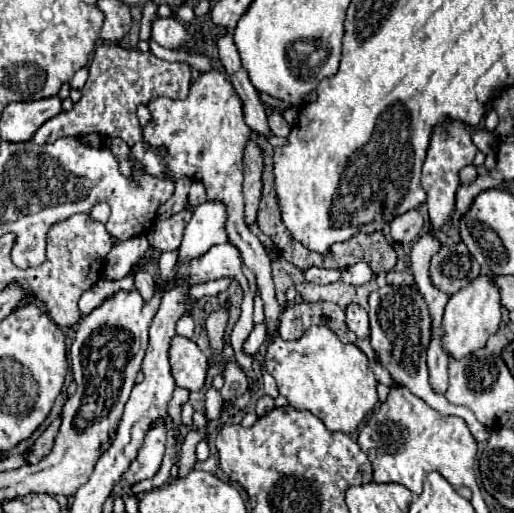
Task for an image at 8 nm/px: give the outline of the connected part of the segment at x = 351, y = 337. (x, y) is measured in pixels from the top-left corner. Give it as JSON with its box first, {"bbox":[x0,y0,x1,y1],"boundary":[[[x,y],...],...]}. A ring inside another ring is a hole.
{"bbox":[278,301,358,343],"boundary":[[[296,301],[288,305],[286,311],[280,315],[278,335],[284,341],[292,341],[300,338],[300,335],[312,325],[324,325],[332,329],[338,335],[338,339],[344,343],[358,341],[358,337],[346,325],[344,311],[338,305],[326,303],[326,301],[316,301],[316,303]]]}

